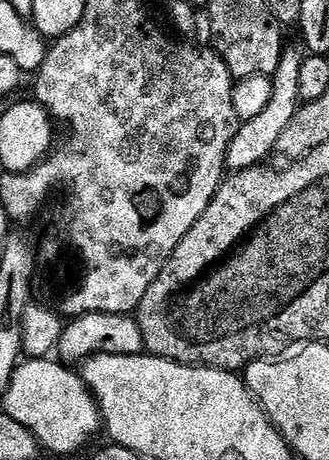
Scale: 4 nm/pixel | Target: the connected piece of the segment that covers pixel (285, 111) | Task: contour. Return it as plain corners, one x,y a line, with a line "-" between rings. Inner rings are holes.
286,44
281,54
281,62
276,71
273,72
273,90
271,91
271,103
267,108
255,115
255,119
241,121
235,139
231,139
231,147
227,147
226,170
236,171
238,169
250,169
253,165
268,162
269,152
272,154
279,143
279,135
287,128
287,123
295,115
299,108
301,96
299,95
299,67
303,60
300,48
-
301,52
301,53
300,53

